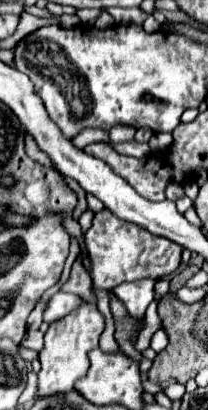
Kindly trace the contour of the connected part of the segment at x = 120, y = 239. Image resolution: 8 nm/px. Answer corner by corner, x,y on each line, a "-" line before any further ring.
102,210
94,216
94,222
86,232
86,246
88,246
88,256
92,260
94,288
102,290
112,290
122,282
132,282
142,278
158,280
162,276
168,276
180,266
180,254
184,250
180,244
164,240
162,236
154,236
134,222
120,220
110,210

